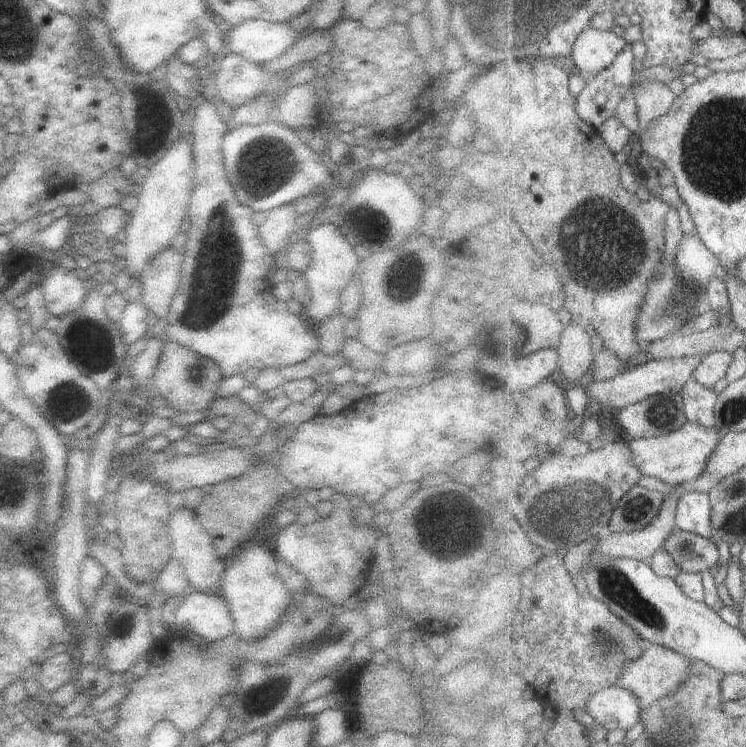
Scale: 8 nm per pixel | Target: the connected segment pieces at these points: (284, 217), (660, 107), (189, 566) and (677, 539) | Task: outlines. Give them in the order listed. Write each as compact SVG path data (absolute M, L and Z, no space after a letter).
M294 204L280 206L278 210L272 210L268 214L266 224L260 228L260 238L272 252L278 252L282 248L282 240L290 236L294 230L294 224L298 220L298 214L294 211Z
M646 82L633 84L634 96L639 108L641 127L639 132L648 132L656 120L668 114L679 97L666 82Z
M185 504L173 509L170 522L168 522L168 534L170 542L172 542L172 554L184 565L192 589L206 592L206 594L212 594L212 592L222 594L220 586L222 586L222 578L226 572L225 561L216 554L214 542L206 530L202 528L202 524L198 522L195 509Z
M676 529L670 540L666 542L665 547L676 558L676 562L682 566L684 572L708 574L710 568L721 563L718 543L715 540L693 533L692 531Z

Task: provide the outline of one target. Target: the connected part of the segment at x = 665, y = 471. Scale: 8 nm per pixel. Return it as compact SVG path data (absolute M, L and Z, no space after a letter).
M689 420L676 432L657 437L632 439L629 443L634 451L634 462L642 470L642 474L678 487L702 476L724 435L718 427L708 428L704 424Z

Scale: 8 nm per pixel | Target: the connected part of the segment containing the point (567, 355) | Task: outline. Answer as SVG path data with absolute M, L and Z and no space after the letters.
M573 323L566 327L557 348L561 359L559 380L566 388L581 384L582 378L592 369L598 355L592 344L592 336L585 327Z

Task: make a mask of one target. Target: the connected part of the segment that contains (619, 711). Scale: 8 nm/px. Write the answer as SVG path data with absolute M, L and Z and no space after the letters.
M618 685L594 694L585 710L608 731L630 730L641 722L643 714L638 696Z

